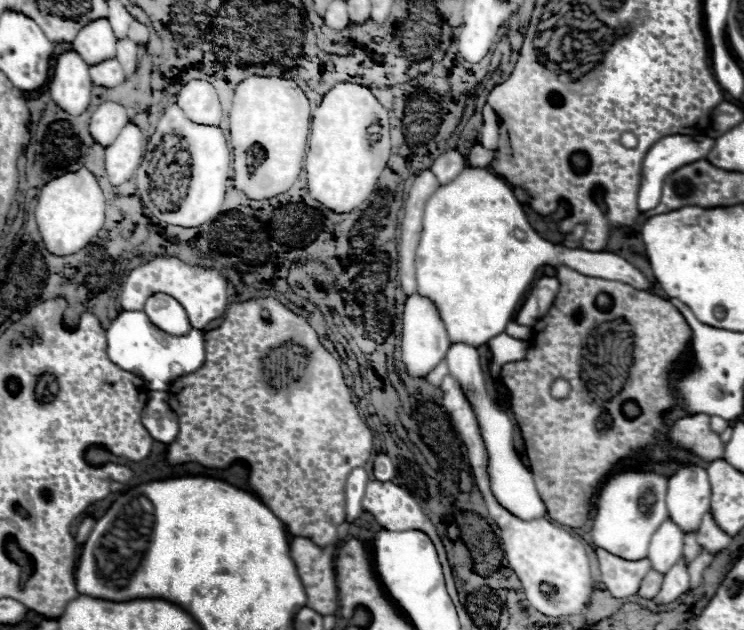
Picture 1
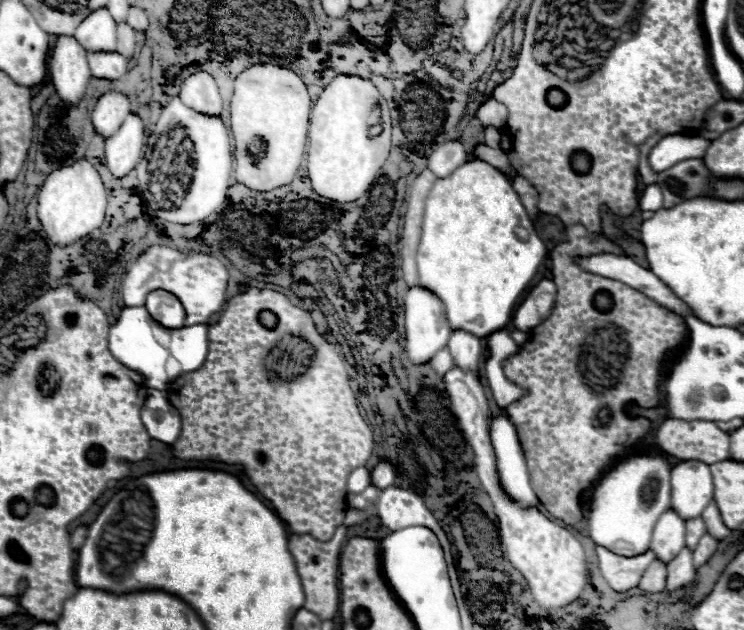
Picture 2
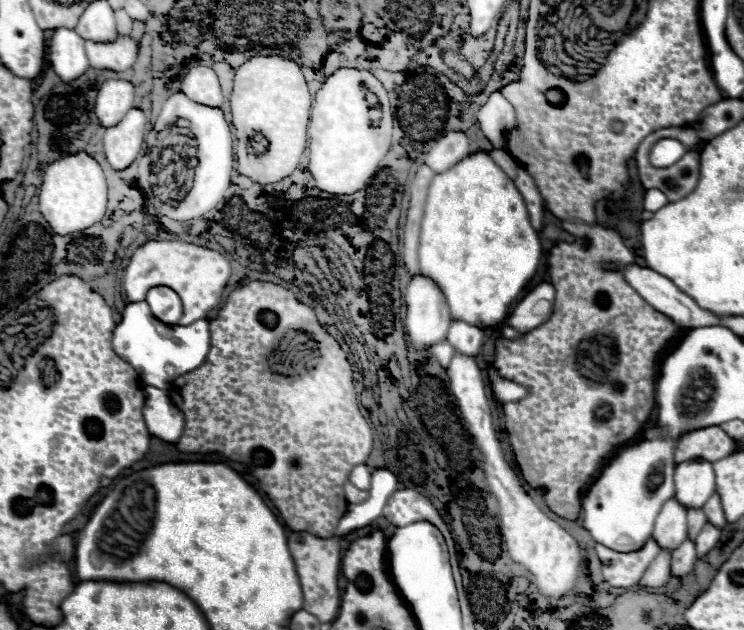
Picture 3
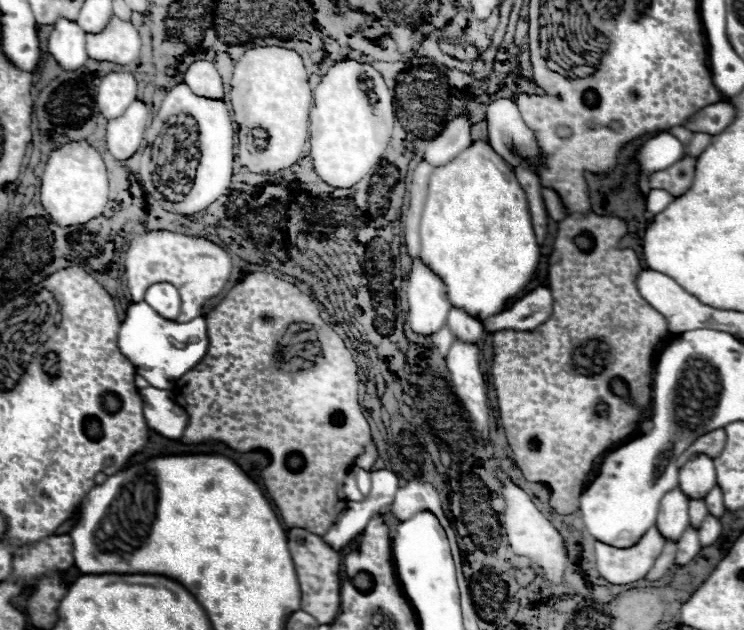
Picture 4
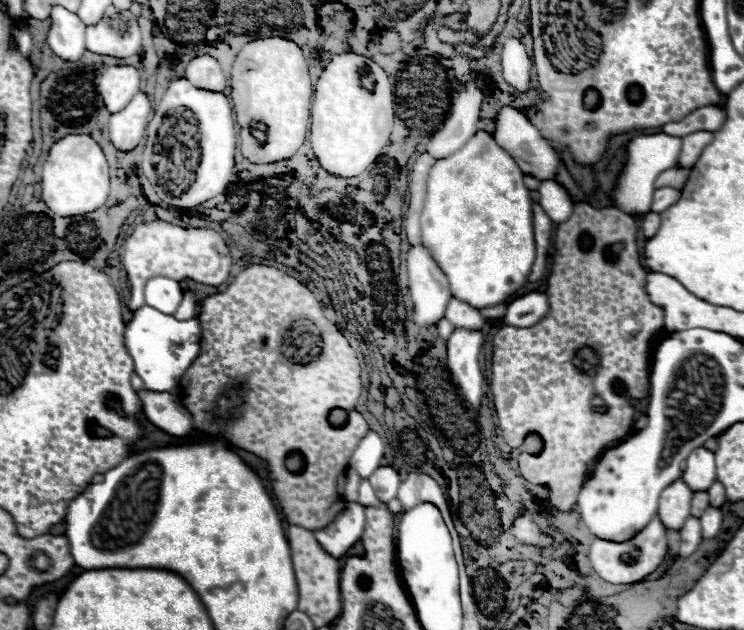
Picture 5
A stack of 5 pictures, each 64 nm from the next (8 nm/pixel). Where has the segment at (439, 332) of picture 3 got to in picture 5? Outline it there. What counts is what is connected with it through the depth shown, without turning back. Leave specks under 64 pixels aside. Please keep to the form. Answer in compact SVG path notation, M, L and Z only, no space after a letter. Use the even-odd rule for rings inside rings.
M424 244L410 246L408 250L408 290L414 304L414 320L420 326L434 324L444 318L450 298L446 274L434 262Z

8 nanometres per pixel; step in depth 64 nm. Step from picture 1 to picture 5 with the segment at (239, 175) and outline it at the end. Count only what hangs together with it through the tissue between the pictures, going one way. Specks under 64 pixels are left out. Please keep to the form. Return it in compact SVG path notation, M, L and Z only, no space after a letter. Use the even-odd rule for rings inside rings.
M280 36L248 42L236 56L236 88L230 80L236 122L240 122L242 156L254 164L276 162L296 154L310 126L312 80L308 62L298 44Z

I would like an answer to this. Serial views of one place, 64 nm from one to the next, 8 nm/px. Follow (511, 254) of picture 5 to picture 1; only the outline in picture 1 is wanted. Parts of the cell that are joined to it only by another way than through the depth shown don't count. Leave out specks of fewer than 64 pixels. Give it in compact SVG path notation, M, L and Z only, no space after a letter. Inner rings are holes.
M468 168L456 176L456 180L438 186L432 198L428 198L424 208L422 236L416 250L416 282L418 292L428 296L440 310L440 316L446 324L450 342L468 342L474 346L486 344L492 336L504 332L506 324L514 320L520 298L530 290L534 274L542 264L566 264L580 274L626 282L638 290L654 294L652 282L636 270L628 260L612 252L588 252L588 250L568 250L558 244L550 244L540 238L530 226L522 204L516 200L512 186L494 174L490 168Z

